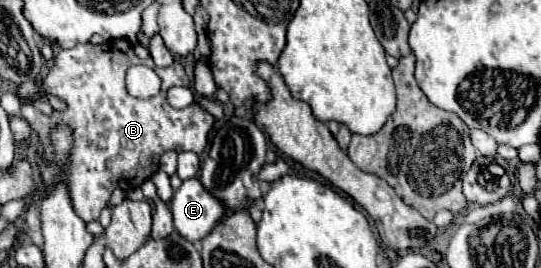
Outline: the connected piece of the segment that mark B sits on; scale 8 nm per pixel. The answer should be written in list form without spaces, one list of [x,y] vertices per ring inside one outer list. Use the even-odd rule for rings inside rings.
[[[117,39],[117,41],[109,41],[103,45],[93,45],[93,43],[85,43],[85,45],[75,45],[71,49],[61,49],[55,59],[53,59],[53,67],[49,71],[49,75],[45,77],[45,89],[51,95],[57,95],[61,99],[65,99],[69,103],[69,109],[65,113],[53,113],[53,117],[45,117],[41,111],[37,111],[35,107],[21,107],[21,115],[31,123],[33,131],[39,135],[41,143],[43,143],[43,151],[47,155],[47,167],[43,167],[41,171],[41,181],[39,181],[39,197],[43,199],[43,191],[47,191],[47,187],[51,187],[51,183],[55,183],[55,179],[63,179],[63,183],[67,183],[67,189],[71,191],[71,203],[75,207],[75,213],[85,221],[99,221],[101,211],[107,207],[107,201],[111,197],[111,193],[119,187],[119,183],[127,183],[127,185],[141,185],[147,177],[151,177],[157,171],[159,165],[159,157],[173,149],[173,151],[193,151],[197,155],[203,153],[205,145],[207,145],[207,137],[209,131],[213,129],[215,117],[205,111],[199,103],[187,107],[187,109],[173,109],[165,95],[171,87],[175,85],[189,85],[187,73],[183,69],[181,63],[173,63],[171,67],[155,67],[153,59],[145,59],[141,61],[139,57],[135,57],[131,43],[125,39]],[[133,63],[143,63],[155,69],[155,73],[161,77],[163,87],[155,97],[149,99],[135,99],[127,93],[125,89],[125,71],[133,65]],[[59,127],[67,127],[71,129],[73,135],[73,145],[69,149],[67,161],[65,163],[55,163],[53,161],[53,151],[55,147],[51,147],[51,135],[55,129]]]

